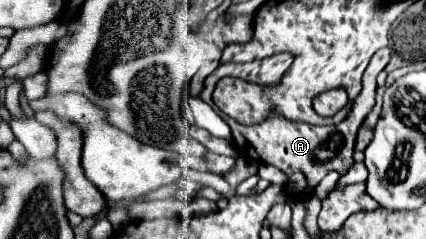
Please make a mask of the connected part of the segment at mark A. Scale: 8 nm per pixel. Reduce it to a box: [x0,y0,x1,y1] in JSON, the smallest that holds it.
[223,47,391,197]

